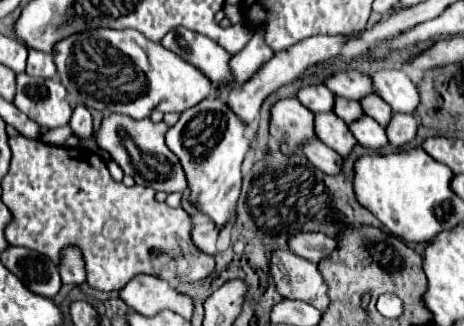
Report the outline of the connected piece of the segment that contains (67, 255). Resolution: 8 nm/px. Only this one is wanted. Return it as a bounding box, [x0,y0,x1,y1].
[59,248,85,284]

